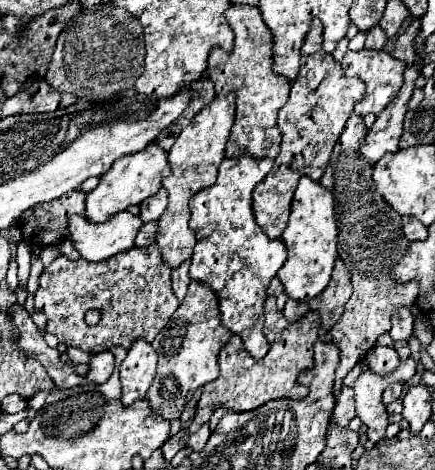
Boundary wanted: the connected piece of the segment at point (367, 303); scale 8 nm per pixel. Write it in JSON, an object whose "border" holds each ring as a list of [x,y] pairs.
{"border":[[[352,114],[342,136],[338,138],[338,144],[334,146],[330,164],[320,178],[320,182],[334,194],[336,224],[340,230],[338,256],[352,274],[350,280],[354,288],[350,300],[346,302],[344,316],[340,316],[338,324],[334,324],[328,336],[328,340],[340,348],[340,362],[334,384],[336,394],[348,370],[368,354],[380,334],[390,330],[392,308],[410,308],[418,296],[418,280],[410,280],[410,284],[398,284],[394,276],[390,276],[390,272],[394,272],[394,264],[398,264],[398,260],[404,256],[408,240],[402,232],[400,214],[394,212],[394,208],[390,208],[386,200],[382,200],[372,180],[372,166],[366,164],[366,160],[362,160],[362,154],[358,152],[364,134],[366,128],[362,124],[362,118]]]}

